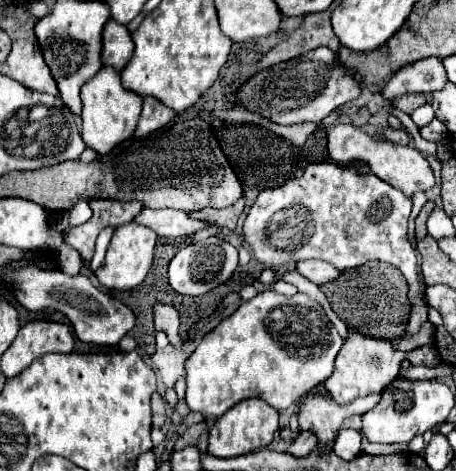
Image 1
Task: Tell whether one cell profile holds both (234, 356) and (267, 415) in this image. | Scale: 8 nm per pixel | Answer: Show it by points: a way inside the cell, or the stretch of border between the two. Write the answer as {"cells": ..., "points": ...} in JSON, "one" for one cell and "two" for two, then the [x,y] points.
{"cells":"two","points":[[214,419],[225,414],[235,404],[254,397],[264,400],[269,406],[273,406],[278,411]]}

